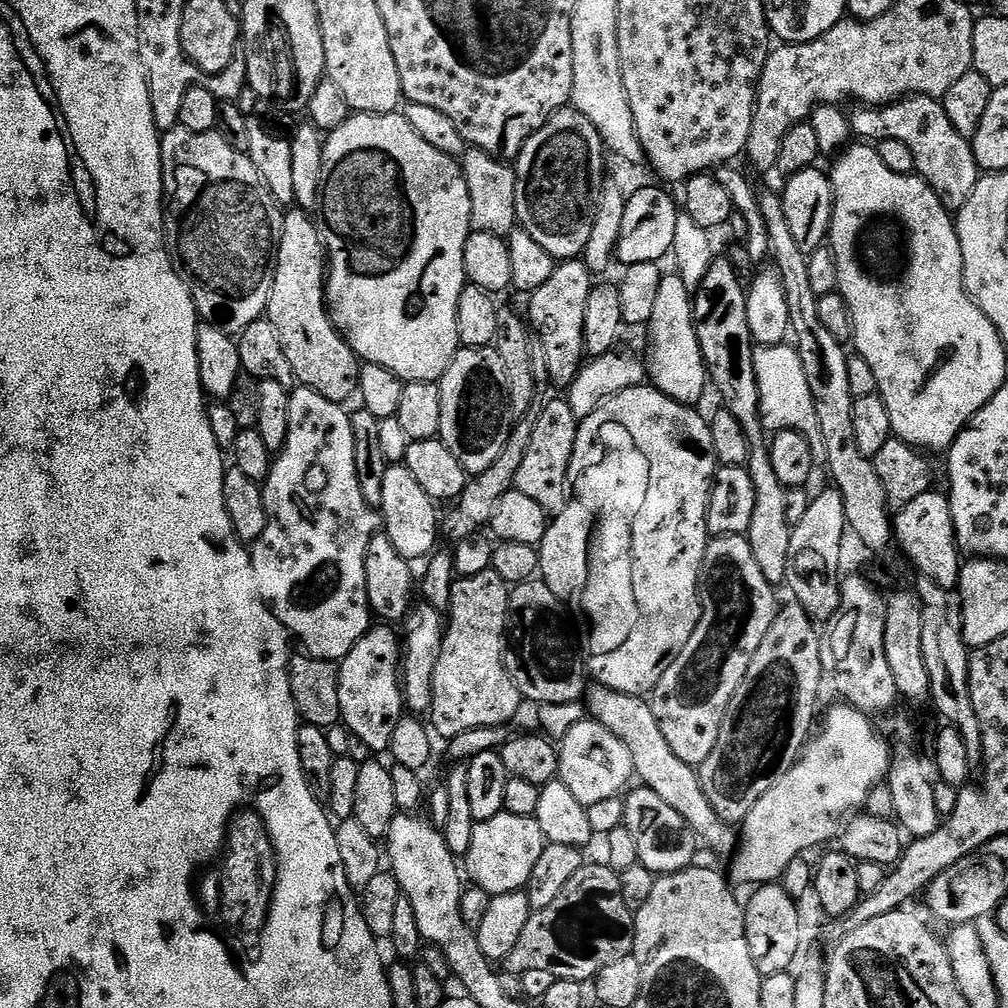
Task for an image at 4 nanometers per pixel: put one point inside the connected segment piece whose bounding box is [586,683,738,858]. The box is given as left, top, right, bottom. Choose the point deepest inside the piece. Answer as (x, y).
(631, 719)

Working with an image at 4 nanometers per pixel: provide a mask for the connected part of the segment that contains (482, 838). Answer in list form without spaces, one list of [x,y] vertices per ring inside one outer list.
[[[503,811],[499,812],[494,818],[489,820],[482,820],[477,822],[474,826],[474,834],[470,834],[470,850],[466,857],[466,863],[468,863],[468,872],[466,868],[466,876],[468,876],[475,887],[486,890],[488,895],[491,897],[497,896],[498,894],[510,894],[511,892],[519,892],[521,890],[527,889],[528,883],[530,882],[530,874],[534,874],[534,866],[538,863],[538,857],[542,855],[542,850],[545,846],[544,835],[542,834],[542,826],[538,826],[535,816],[523,816],[522,814],[510,814],[509,812]]]

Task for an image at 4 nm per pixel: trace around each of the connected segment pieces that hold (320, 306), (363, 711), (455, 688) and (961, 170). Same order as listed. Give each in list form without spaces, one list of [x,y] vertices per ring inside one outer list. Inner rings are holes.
[[[296,206],[284,212],[284,221],[278,232],[276,246],[276,273],[268,299],[266,319],[274,322],[274,330],[278,330],[278,338],[282,338],[282,351],[290,361],[297,381],[303,387],[322,394],[330,402],[341,406],[347,405],[347,400],[357,395],[360,386],[360,370],[362,361],[348,345],[347,340],[337,332],[328,314],[326,303],[326,249],[324,240],[320,237],[317,221],[311,220],[305,209]]]
[[[373,626],[355,644],[344,659],[339,661],[338,702],[340,719],[351,735],[362,738],[373,753],[387,753],[390,738],[394,738],[394,726],[405,715],[406,705],[402,691],[400,666],[402,663],[402,640],[396,637],[395,627]]]
[[[486,571],[482,574],[474,574],[473,576],[461,576],[452,586],[452,601],[450,607],[450,615],[447,617],[446,627],[442,632],[442,643],[436,658],[434,666],[434,674],[432,675],[432,706],[430,709],[431,727],[434,729],[437,737],[445,736],[445,741],[451,740],[458,734],[466,734],[466,730],[474,730],[475,728],[502,728],[511,725],[511,720],[520,712],[520,704],[522,705],[522,697],[520,691],[516,688],[516,684],[512,680],[512,676],[508,673],[508,664],[504,660],[504,644],[506,648],[506,637],[508,635],[508,597],[510,595],[509,585],[504,583],[504,579],[494,571]]]
[[[905,96],[903,100],[895,101],[891,104],[881,104],[879,106],[856,106],[850,112],[851,135],[864,142],[879,142],[882,140],[897,140],[906,142],[910,149],[910,154],[914,154],[914,166],[920,179],[925,180],[938,194],[942,206],[948,209],[949,213],[959,213],[962,206],[974,194],[974,186],[981,178],[981,171],[976,164],[976,159],[972,153],[972,145],[969,137],[958,134],[954,130],[954,125],[950,123],[950,118],[946,118],[946,110],[943,103],[935,96]]]

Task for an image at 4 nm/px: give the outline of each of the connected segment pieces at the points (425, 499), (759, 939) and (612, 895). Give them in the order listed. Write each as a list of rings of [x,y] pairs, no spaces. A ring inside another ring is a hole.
[[[403,464],[388,467],[386,478],[382,478],[382,502],[379,507],[379,511],[382,513],[382,532],[383,535],[390,538],[390,542],[394,542],[394,550],[398,550],[398,554],[402,554],[402,558],[406,558],[409,562],[417,562],[416,560],[420,559],[423,561],[437,551],[436,508],[438,508],[437,501],[432,500],[430,494],[426,494],[426,490],[422,490],[422,486],[418,486],[414,474],[410,474],[408,468]]]
[[[780,882],[761,884],[743,905],[746,942],[750,946],[750,958],[760,977],[782,974],[789,971],[796,960],[802,935],[798,930],[798,910],[796,900],[792,899]]]
[[[585,862],[578,874],[566,882],[566,890],[546,906],[546,910],[533,912],[526,922],[526,930],[522,930],[522,938],[518,938],[518,946],[510,950],[510,954],[502,961],[503,967],[513,972],[518,978],[526,970],[547,970],[555,980],[591,981],[602,970],[602,966],[610,966],[610,962],[618,958],[632,955],[634,942],[634,913],[628,909],[622,898],[622,888],[617,872],[607,863],[592,864]]]

